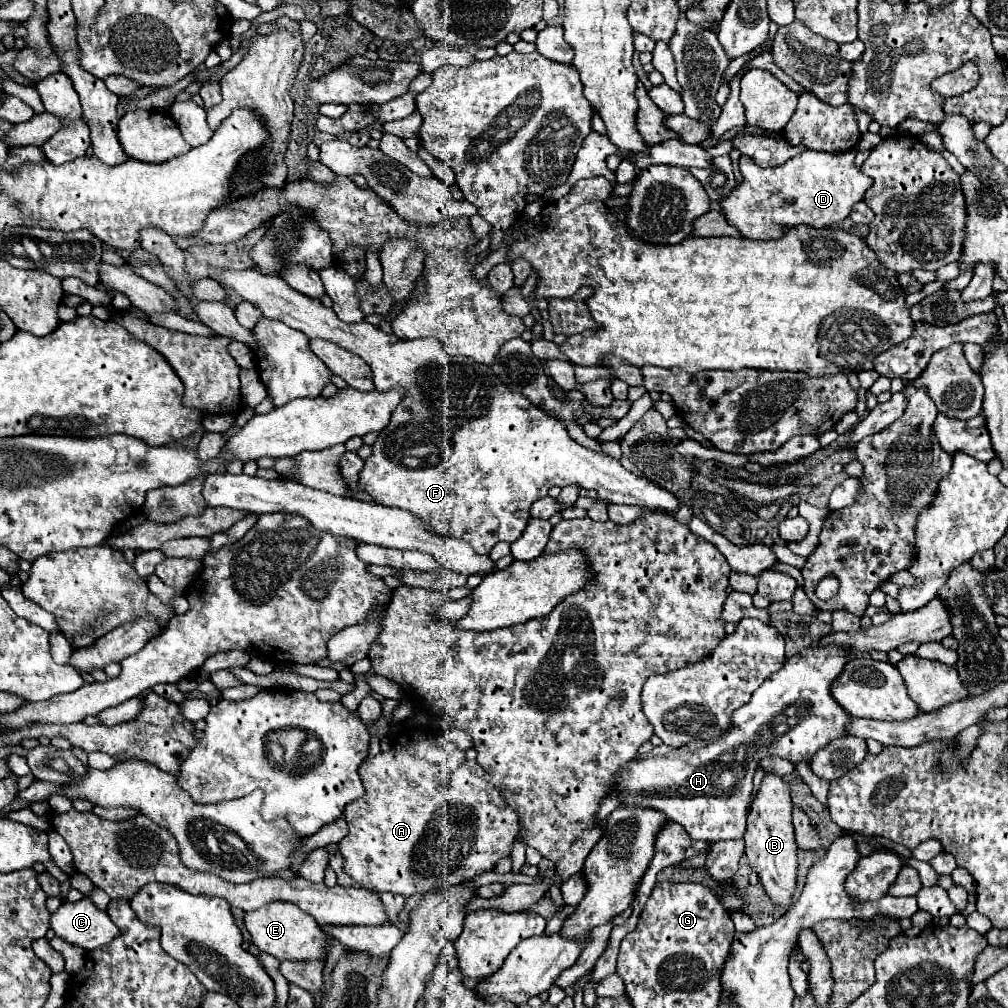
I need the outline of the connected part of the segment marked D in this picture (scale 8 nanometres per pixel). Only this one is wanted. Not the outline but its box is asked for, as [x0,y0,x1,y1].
[719,150,871,240]

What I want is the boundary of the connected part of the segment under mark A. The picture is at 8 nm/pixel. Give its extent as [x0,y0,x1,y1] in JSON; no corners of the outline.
[339,728,521,896]

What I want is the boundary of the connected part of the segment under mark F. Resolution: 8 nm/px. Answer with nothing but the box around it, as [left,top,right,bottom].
[213,268,679,554]

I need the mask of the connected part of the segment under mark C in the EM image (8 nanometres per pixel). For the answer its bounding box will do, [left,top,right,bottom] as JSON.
[51,898,119,950]

